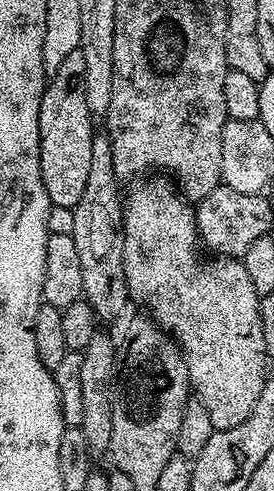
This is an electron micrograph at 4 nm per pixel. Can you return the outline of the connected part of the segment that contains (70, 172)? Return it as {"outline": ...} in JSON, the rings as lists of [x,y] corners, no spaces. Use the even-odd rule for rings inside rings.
{"outline":[[[77,49],[65,56],[61,68],[50,75],[44,85],[39,109],[39,155],[41,156],[41,184],[45,184],[45,192],[52,206],[74,208],[84,193],[88,182],[89,168],[92,165],[92,145],[96,136],[96,127],[91,127],[93,115],[89,112],[89,103],[85,101],[85,56]]]}

